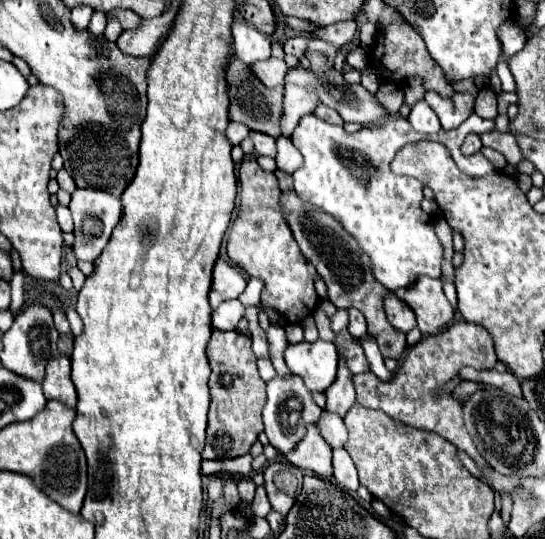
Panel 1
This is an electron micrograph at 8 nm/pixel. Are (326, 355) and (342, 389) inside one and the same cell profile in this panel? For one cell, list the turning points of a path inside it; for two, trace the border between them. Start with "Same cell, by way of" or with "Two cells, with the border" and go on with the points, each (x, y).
Two cells, with the border (325, 393), (325, 391), (333, 384), (333, 381), (336, 381), (339, 359)

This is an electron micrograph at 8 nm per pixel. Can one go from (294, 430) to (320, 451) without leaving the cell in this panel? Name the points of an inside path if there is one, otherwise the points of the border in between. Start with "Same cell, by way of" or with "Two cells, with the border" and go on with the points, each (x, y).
Two cells, with the border (284, 459), (296, 448), (300, 440), (304, 438), (305, 433), (307, 433), (308, 424), (317, 423)

